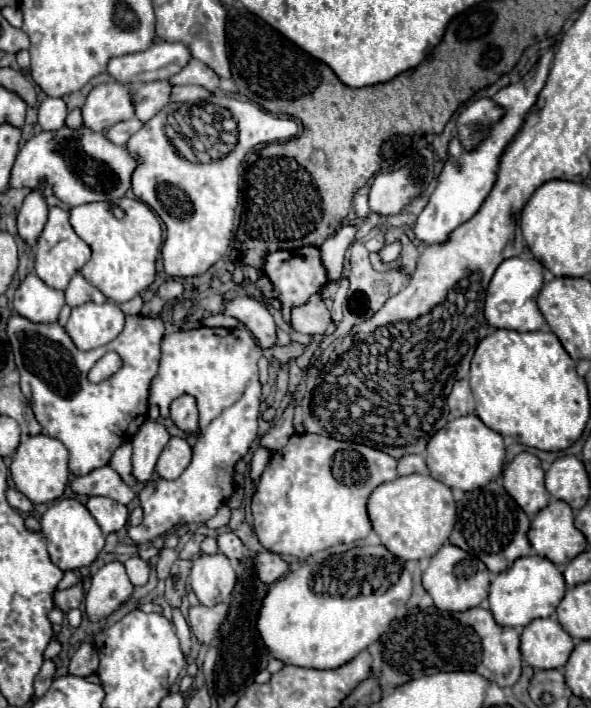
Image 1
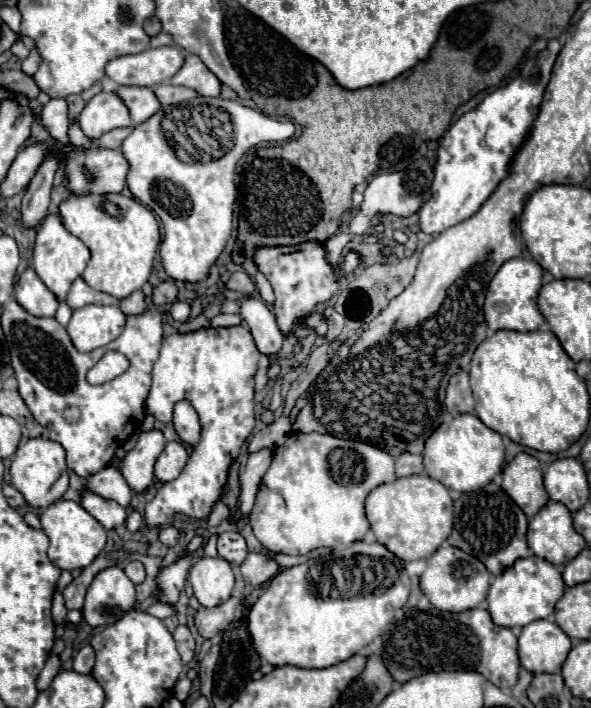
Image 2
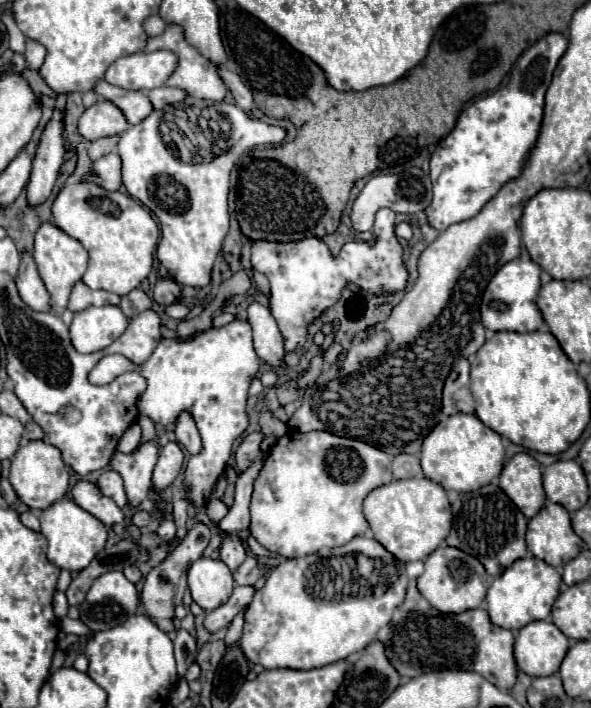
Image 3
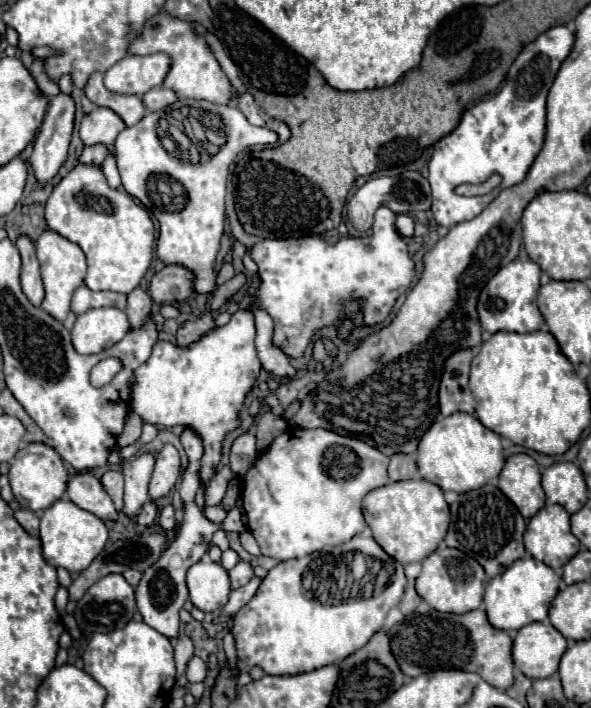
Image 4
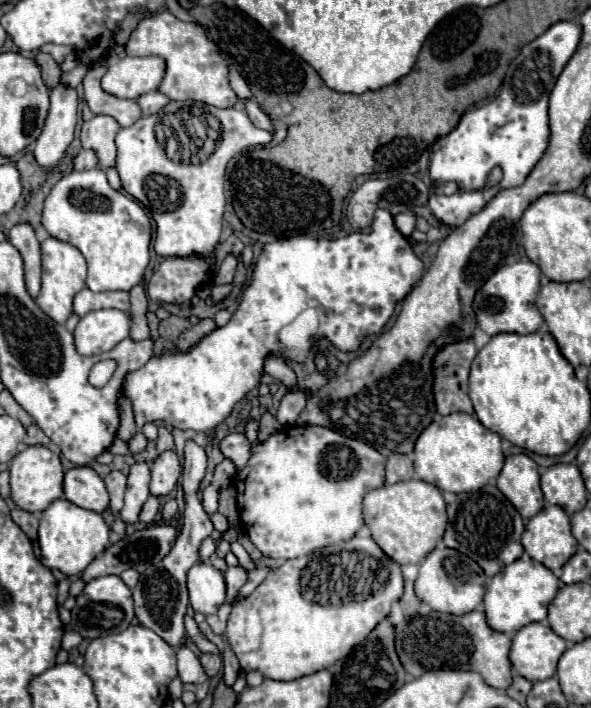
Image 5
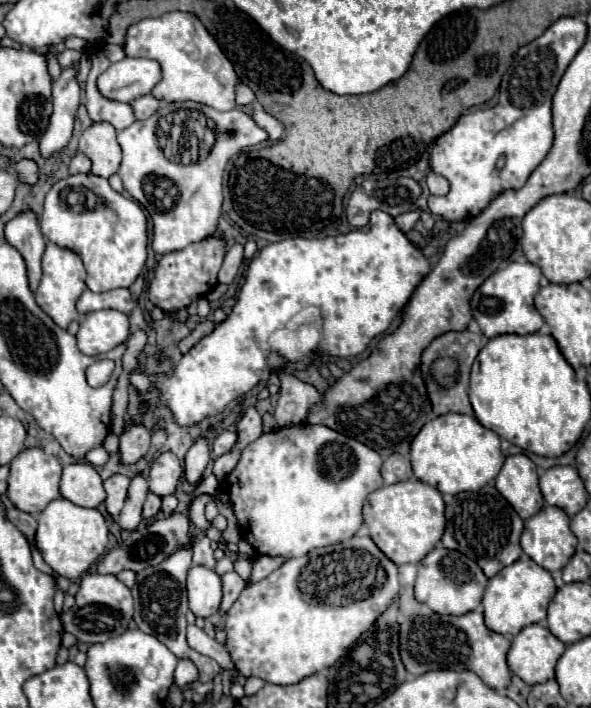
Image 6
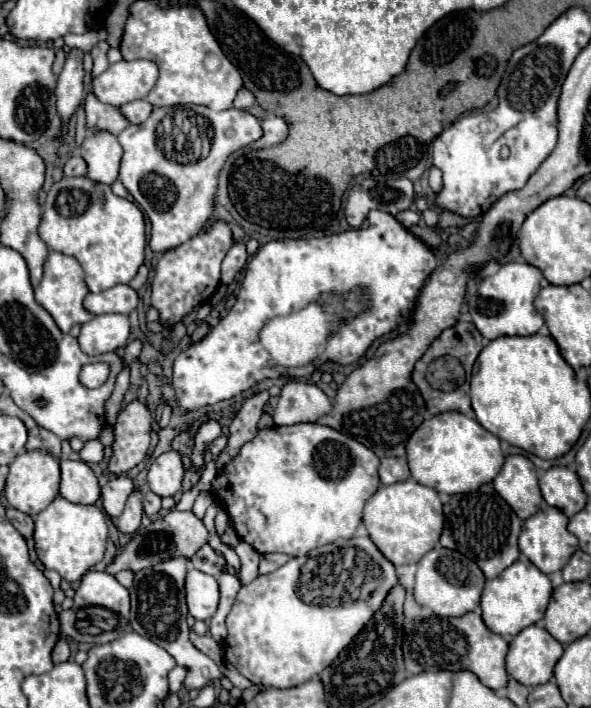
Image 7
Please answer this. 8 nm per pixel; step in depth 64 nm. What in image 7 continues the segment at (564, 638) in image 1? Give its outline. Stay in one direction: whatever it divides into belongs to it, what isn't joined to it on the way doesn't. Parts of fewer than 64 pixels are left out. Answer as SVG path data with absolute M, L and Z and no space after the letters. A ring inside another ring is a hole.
M532 624L510 642L506 670L520 684L534 688L550 682L562 652L564 646L558 640L554 640L544 628Z

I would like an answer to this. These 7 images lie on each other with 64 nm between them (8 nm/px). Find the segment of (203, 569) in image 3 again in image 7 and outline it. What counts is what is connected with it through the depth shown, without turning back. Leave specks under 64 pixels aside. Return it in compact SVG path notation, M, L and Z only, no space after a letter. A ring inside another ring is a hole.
M196 568L186 574L186 602L190 616L196 620L208 620L214 616L218 606L218 582L214 576L204 574Z

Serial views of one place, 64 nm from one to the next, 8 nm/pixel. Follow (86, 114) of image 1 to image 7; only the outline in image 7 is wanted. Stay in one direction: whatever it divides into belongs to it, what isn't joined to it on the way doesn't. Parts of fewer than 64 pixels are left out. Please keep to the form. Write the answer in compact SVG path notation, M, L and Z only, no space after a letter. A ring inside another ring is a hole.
M98 132L88 136L80 146L80 156L88 164L88 178L112 186L118 180L118 168L122 158L122 148L116 136L108 132Z

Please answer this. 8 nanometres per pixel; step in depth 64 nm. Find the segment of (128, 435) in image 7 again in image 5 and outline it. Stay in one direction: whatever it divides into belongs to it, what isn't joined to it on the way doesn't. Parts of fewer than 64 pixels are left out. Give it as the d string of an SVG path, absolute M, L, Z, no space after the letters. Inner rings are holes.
M142 432L134 434L134 436L132 436L132 438L126 442L126 446L128 446L128 452L132 452L132 454L138 454L138 452L146 450L146 444L148 444L148 440L146 440L146 436L144 436Z

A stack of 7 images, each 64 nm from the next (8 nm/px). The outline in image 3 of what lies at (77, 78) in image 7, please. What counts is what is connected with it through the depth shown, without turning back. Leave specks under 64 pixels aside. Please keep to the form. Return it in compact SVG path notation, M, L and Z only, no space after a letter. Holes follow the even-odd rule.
M54 110L50 122L46 124L34 160L32 160L32 176L28 184L28 202L38 204L42 202L58 176L58 170L64 162L64 124L66 120L66 110Z

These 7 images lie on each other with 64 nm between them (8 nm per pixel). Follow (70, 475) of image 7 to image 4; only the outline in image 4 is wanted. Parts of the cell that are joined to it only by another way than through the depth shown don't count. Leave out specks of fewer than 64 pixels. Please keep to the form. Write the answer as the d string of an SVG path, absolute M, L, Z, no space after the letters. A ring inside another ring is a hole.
M78 472L78 474L70 476L66 494L76 506L96 514L102 520L118 518L118 512L114 510L112 500L108 498L102 482L92 472Z

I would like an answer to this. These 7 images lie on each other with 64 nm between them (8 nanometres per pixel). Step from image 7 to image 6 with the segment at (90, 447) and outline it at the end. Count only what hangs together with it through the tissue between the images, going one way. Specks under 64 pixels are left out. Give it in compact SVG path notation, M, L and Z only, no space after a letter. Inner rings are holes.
M100 446L100 448L94 448L94 450L90 450L90 452L86 452L86 456L84 456L90 464L94 464L94 466L100 466L100 464L104 464L106 462L106 458L108 458L108 452Z

